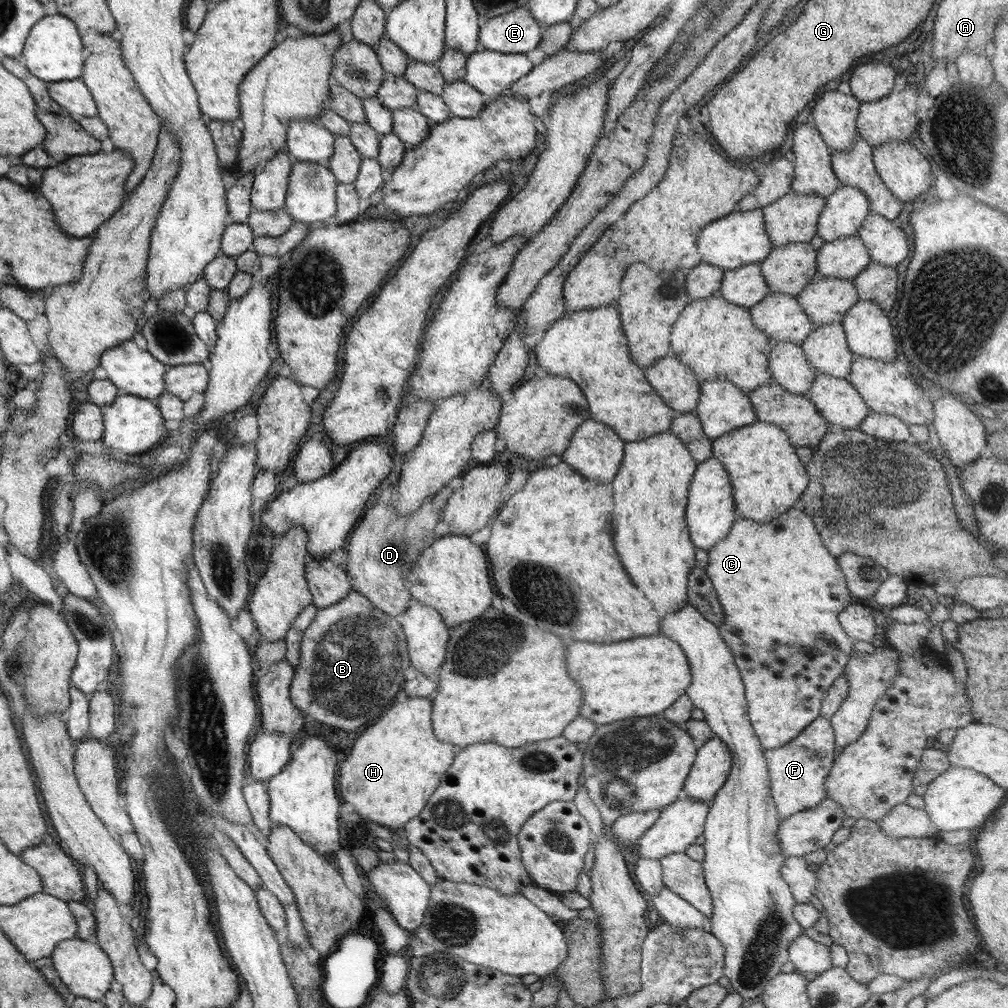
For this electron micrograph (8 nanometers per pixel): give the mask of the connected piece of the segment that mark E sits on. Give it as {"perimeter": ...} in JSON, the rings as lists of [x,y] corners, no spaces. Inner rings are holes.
{"perimeter":[[[525,6],[483,20],[479,42],[494,52],[525,54],[539,45],[543,28]]]}

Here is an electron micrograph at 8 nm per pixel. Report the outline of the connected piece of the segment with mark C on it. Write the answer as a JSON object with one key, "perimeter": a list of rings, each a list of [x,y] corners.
{"perimeter":[[[797,506],[766,523],[754,522],[749,518],[737,518],[730,532],[721,542],[718,542],[714,548],[708,551],[708,556],[705,573],[714,584],[718,600],[724,608],[724,624],[718,625],[718,630],[725,640],[726,646],[729,646],[734,664],[738,667],[743,678],[751,725],[764,749],[777,749],[796,738],[813,720],[820,717],[822,699],[828,694],[832,683],[843,674],[843,670],[854,652],[855,640],[846,634],[837,616],[848,603],[855,602],[856,598],[848,590],[844,573],[840,570],[836,557],[824,547],[823,540],[811,515],[804,510],[800,510]]]}

